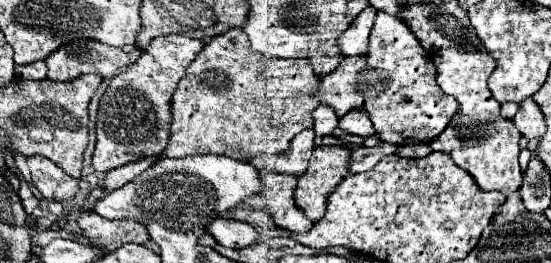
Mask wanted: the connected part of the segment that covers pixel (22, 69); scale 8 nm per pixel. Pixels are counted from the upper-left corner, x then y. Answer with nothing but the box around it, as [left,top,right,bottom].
[16,60,46,80]

